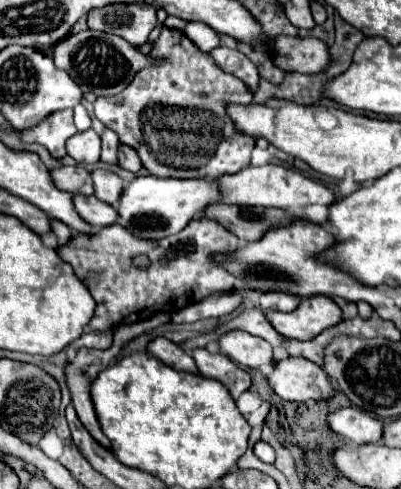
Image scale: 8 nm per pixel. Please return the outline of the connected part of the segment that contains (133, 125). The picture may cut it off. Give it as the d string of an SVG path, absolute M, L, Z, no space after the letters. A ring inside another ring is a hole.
M163 27L161 35L157 37L153 49L153 57L165 59L161 65L151 65L141 69L135 79L113 97L97 97L95 101L95 117L111 131L119 135L119 141L125 145L131 145L143 161L143 167L149 169L155 177L181 177L181 179L217 179L225 173L237 173L241 171L251 157L251 151L255 147L255 141L247 135L241 135L231 119L225 113L225 103L243 103L249 105L253 95L247 91L245 83L241 79L221 71L213 59L199 51L191 39L177 31ZM199 93L205 93L201 99Z

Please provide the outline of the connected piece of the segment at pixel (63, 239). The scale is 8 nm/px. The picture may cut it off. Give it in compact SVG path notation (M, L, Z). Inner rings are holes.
M51 219L51 231L57 235L59 243L67 243L71 237L71 229L65 227L65 223L57 223L57 219Z

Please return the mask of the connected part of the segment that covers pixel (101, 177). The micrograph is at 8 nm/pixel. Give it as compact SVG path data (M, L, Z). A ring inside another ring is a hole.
M105 169L91 171L91 177L93 177L93 185L95 185L95 197L101 199L103 203L109 203L115 207L121 197L121 191L125 187L123 181L115 173L105 171Z

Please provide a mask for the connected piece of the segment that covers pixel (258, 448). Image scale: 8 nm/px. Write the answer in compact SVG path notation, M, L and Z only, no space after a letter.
M257 441L255 447L253 447L253 453L263 461L263 463L273 463L275 461L275 451L269 443L265 441Z

